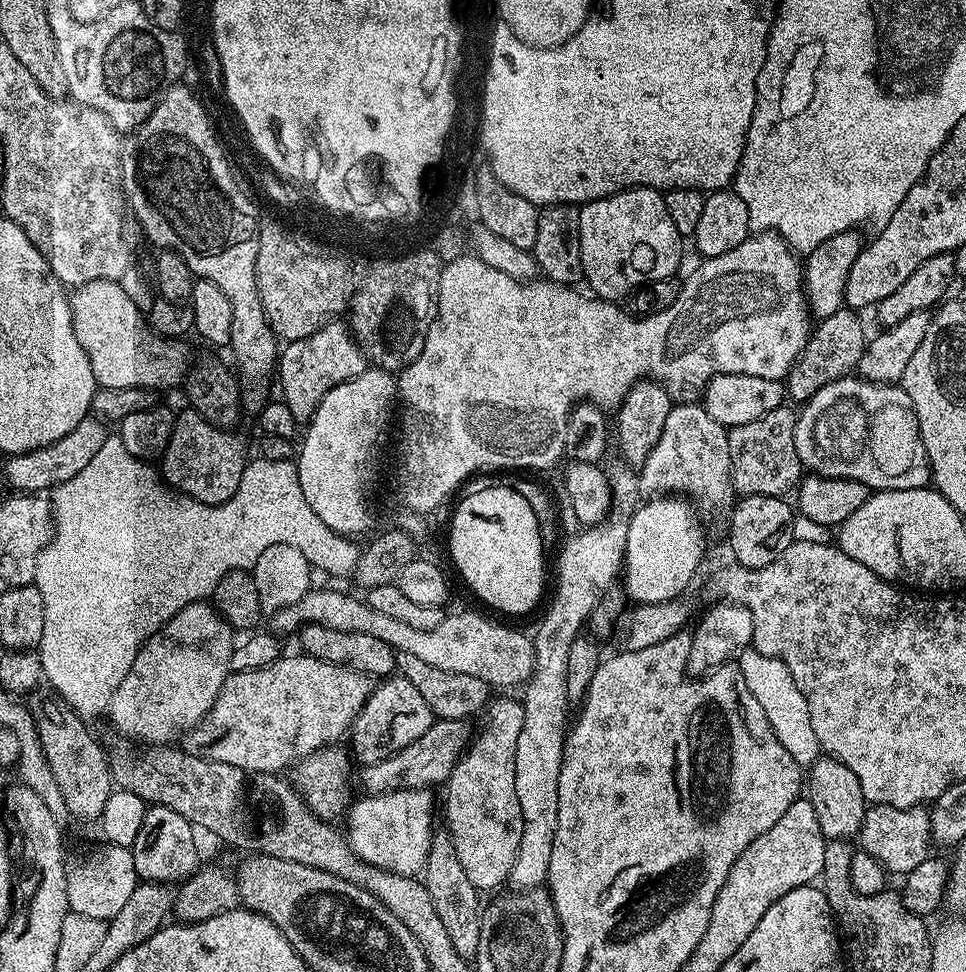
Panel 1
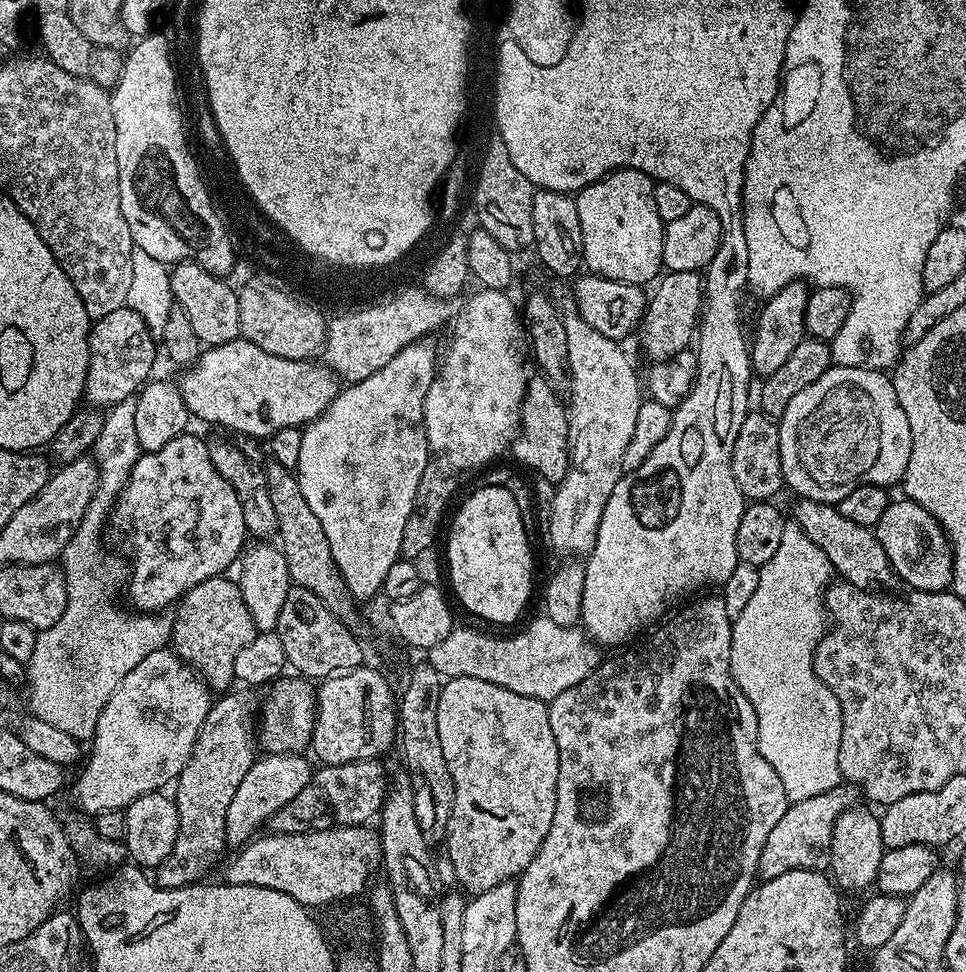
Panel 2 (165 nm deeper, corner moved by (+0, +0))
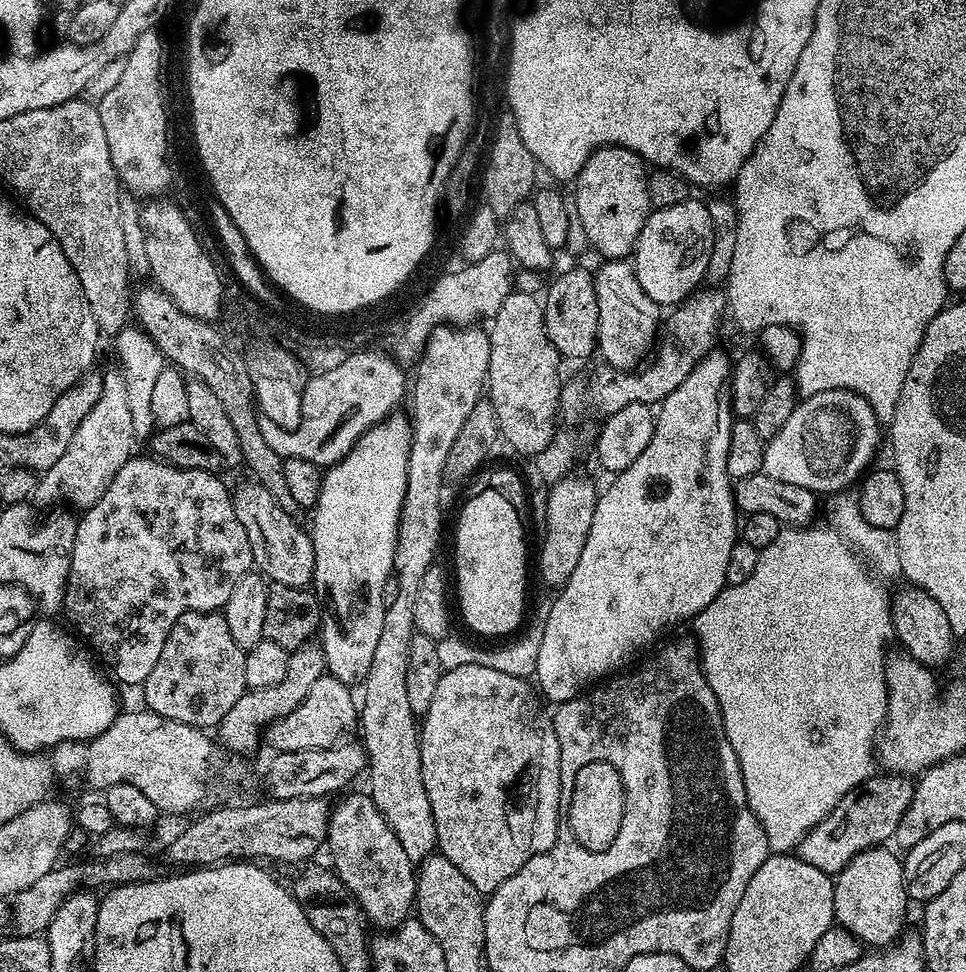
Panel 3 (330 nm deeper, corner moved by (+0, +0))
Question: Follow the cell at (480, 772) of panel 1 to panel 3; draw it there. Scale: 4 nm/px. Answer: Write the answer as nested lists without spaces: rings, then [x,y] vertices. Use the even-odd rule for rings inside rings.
[[[458,666],[457,669],[450,669],[441,675],[438,687],[434,689],[434,699],[430,702],[418,728],[422,754],[422,786],[426,786],[426,798],[430,798],[430,810],[434,810],[434,830],[439,855],[450,858],[450,862],[454,862],[454,866],[458,866],[458,870],[466,874],[466,879],[481,894],[491,894],[494,890],[498,890],[498,886],[502,886],[506,878],[518,874],[518,870],[522,870],[522,866],[526,866],[530,858],[550,850],[550,846],[554,846],[556,841],[558,818],[562,815],[560,811],[560,751],[549,713],[547,711],[544,713],[539,703],[541,704],[541,701],[528,680],[502,674],[501,671],[492,670],[487,666]]]

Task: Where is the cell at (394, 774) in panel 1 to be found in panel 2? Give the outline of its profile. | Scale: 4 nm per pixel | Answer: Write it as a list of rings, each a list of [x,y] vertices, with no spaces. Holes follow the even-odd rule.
[[[379,759],[359,760],[317,767],[310,782],[306,782],[306,786],[298,790],[298,795],[290,798],[290,802],[272,816],[271,831],[276,834],[302,834],[327,828],[345,828],[351,824],[367,825],[368,819],[371,816],[373,819],[383,808],[390,787],[390,776],[388,780],[380,763]]]

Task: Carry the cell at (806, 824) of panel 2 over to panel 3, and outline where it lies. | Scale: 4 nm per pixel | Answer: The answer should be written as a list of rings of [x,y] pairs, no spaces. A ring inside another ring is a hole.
[[[899,774],[873,775],[872,779],[868,780],[859,790],[842,798],[842,802],[838,802],[838,806],[834,806],[834,810],[830,810],[830,814],[826,814],[826,818],[822,818],[822,822],[818,822],[802,837],[794,849],[795,855],[799,856],[802,862],[810,862],[810,866],[822,870],[827,876],[835,877],[837,872],[847,866],[850,858],[854,858],[867,848],[887,845],[895,837],[898,822],[902,822],[902,814],[906,814],[906,808],[912,801],[913,787],[913,781],[907,776]]]

